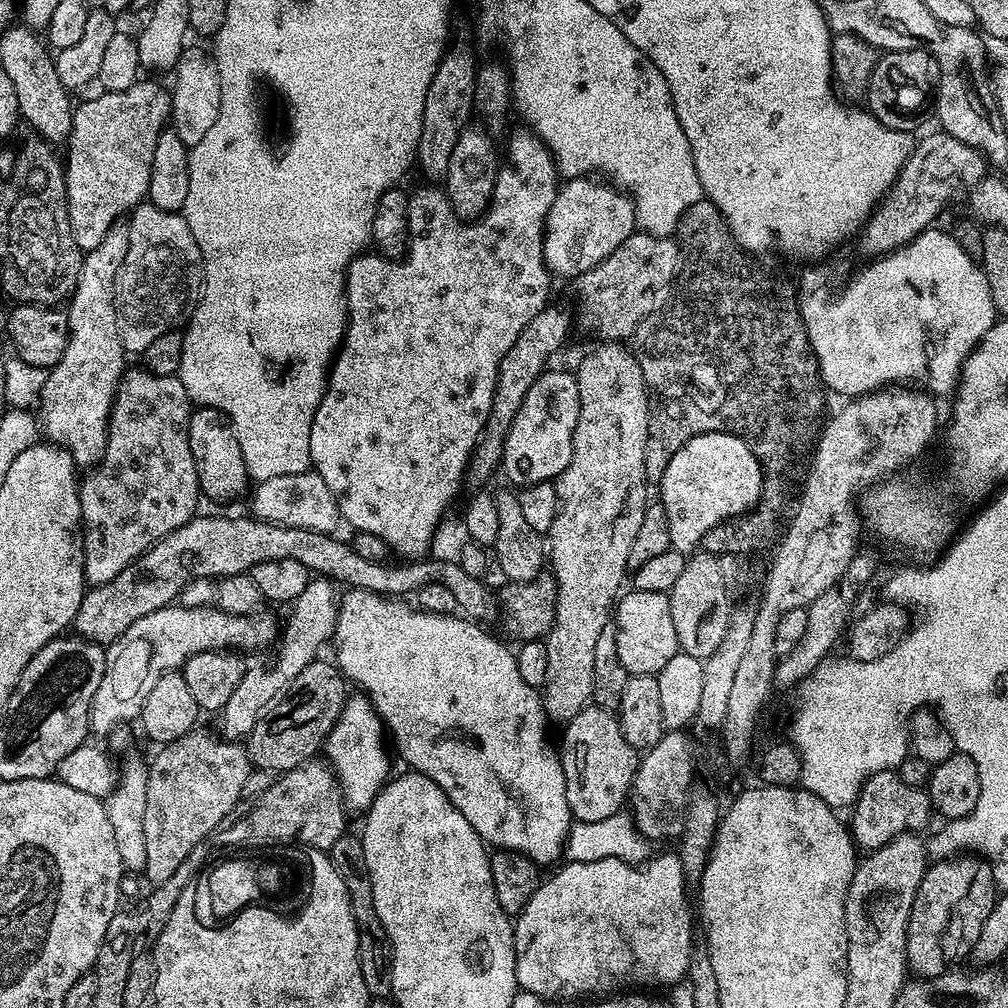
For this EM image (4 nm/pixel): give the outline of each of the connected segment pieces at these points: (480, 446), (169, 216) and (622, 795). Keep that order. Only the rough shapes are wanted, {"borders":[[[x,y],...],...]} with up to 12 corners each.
{"borders":[[[549,303],[502,358],[494,402],[468,461],[484,486],[526,390],[565,347],[574,316]],[[144,202],[114,290],[125,353],[183,329],[204,256],[180,212]],[[607,707],[558,740],[573,821],[625,807],[640,765]]]}

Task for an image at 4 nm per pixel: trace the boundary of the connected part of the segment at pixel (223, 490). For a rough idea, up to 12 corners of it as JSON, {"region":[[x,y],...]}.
{"region":[[197,407],[190,454],[207,499],[250,484],[240,440],[216,408]]}

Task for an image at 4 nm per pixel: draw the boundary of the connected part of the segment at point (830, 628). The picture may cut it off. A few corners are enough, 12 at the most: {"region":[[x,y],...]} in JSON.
{"region":[[857,554],[847,578],[808,605],[806,634],[776,661],[772,682],[795,689],[823,665],[849,623],[856,584],[875,572]]}

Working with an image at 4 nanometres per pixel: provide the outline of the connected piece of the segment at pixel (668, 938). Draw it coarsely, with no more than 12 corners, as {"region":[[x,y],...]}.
{"region":[[675,851],[565,863],[514,920],[545,1001],[679,984]]}

